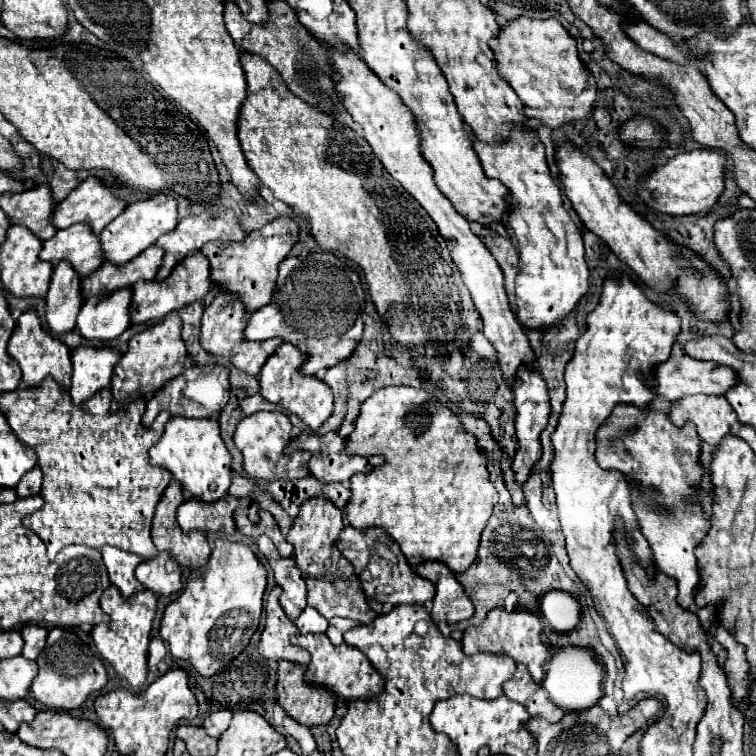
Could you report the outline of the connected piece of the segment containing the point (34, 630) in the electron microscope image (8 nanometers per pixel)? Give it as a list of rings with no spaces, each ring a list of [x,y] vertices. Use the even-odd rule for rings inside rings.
[[[26,624],[22,628],[22,638],[24,638],[24,650],[22,656],[28,660],[36,660],[38,652],[44,648],[46,644],[46,634],[48,628],[46,626],[38,626],[38,624]]]

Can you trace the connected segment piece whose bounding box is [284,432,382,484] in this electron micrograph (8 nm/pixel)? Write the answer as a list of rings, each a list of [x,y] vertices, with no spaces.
[[[328,432],[324,436],[316,434],[300,434],[296,436],[288,448],[286,454],[292,454],[296,450],[306,450],[312,454],[308,462],[310,476],[316,478],[322,484],[346,484],[352,474],[356,472],[370,472],[374,464],[382,464],[378,456],[372,458],[360,458],[360,456],[346,456],[342,452],[344,438],[338,436],[338,432]]]

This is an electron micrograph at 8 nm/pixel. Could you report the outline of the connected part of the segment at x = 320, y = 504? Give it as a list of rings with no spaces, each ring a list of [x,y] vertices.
[[[316,496],[302,504],[300,514],[296,516],[290,532],[286,534],[286,540],[294,546],[294,560],[298,568],[306,574],[308,606],[316,608],[328,620],[334,616],[346,616],[360,624],[368,624],[378,614],[370,608],[362,586],[358,584],[358,576],[354,576],[348,566],[340,566],[342,554],[336,548],[336,540],[340,538],[342,530],[342,510],[338,510],[330,500]]]

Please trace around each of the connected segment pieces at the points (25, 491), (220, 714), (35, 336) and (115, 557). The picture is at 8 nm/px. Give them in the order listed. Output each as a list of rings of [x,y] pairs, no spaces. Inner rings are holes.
[[[34,466],[18,484],[16,488],[16,494],[18,498],[28,498],[28,496],[34,496],[40,492],[40,486],[42,486],[42,472],[38,466]]]
[[[218,710],[218,712],[210,714],[210,716],[204,720],[202,728],[206,730],[208,736],[212,736],[212,738],[220,738],[222,732],[230,726],[230,718],[232,718],[230,710]]]
[[[28,310],[28,312],[24,312],[18,318],[16,328],[14,328],[14,332],[10,336],[10,342],[8,342],[8,354],[18,362],[20,370],[22,370],[22,380],[30,388],[42,384],[42,380],[46,376],[52,376],[64,388],[64,380],[70,378],[72,364],[70,364],[70,350],[68,350],[68,346],[64,346],[60,340],[52,338],[42,328],[42,322],[40,322],[40,318],[36,316],[34,310]]]
[[[106,546],[102,548],[102,560],[108,570],[110,584],[114,584],[124,598],[130,598],[144,590],[144,586],[134,576],[134,568],[142,562],[140,556],[118,550],[114,546]]]

